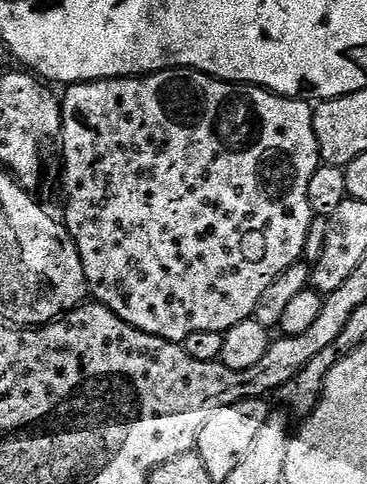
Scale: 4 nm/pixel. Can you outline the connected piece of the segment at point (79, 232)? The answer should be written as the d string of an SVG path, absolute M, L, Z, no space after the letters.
M187 69L154 71L147 75L127 79L99 79L93 83L74 83L65 91L68 92L62 95L59 137L59 142L64 143L64 215L62 214L62 222L68 228L70 237L82 257L82 269L88 282L91 298L95 302L101 303L106 309L113 311L122 321L126 321L126 325L130 325L142 333L150 333L154 337L162 337L166 341L179 344L183 344L184 339L190 338L191 335L212 335L215 331L223 333L230 330L234 325L253 318L262 293L266 293L266 289L270 289L270 285L274 285L274 281L283 271L301 262L304 253L307 234L310 231L313 218L310 209L310 197L308 196L310 193L310 177L314 177L314 173L322 165L320 150L318 149L318 137L314 137L313 104L303 98L288 99L274 91L267 91L264 87L249 87L247 83L226 83L223 79L215 79L212 75L202 74L201 71L189 71Z

